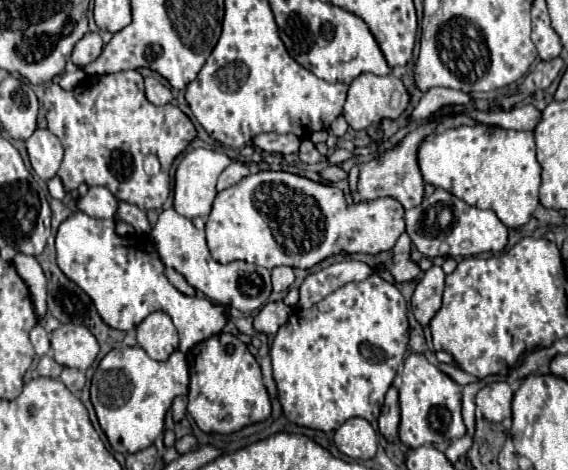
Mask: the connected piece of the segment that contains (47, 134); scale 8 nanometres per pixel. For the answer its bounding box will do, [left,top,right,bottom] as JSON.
[25,129,63,181]

